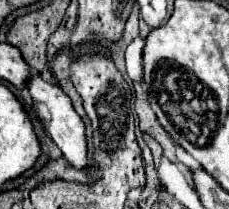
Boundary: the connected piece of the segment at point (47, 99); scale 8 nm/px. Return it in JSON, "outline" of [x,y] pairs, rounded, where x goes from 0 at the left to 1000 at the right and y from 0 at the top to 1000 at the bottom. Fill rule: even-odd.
{"outline":[[[148,344],[122,383],[122,440],[140,459],[140,498],[148,498],[148,536],[166,555],[166,574],[183,584],[192,622],[227,651],[227,670],[253,689],[253,708],[271,718],[279,756],[332,794],[358,804],[376,794],[376,651],[367,651],[367,584],[358,565],[332,545],[332,526],[314,517],[314,488],[297,469],[297,450],[262,421],[262,402],[227,402],[210,383],[183,373],[175,344]]]}

